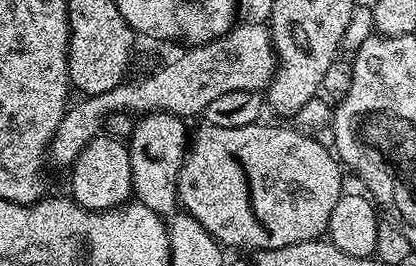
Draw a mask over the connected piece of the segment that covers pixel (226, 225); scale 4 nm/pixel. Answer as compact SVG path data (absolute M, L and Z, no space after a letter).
M201 124L201 129L191 134L188 156L176 184L176 196L183 212L198 219L209 235L229 250L277 249L323 238L330 223L330 211L334 211L334 203L338 203L346 189L345 170L331 148L314 143L295 127L279 129L264 124L246 127Z

